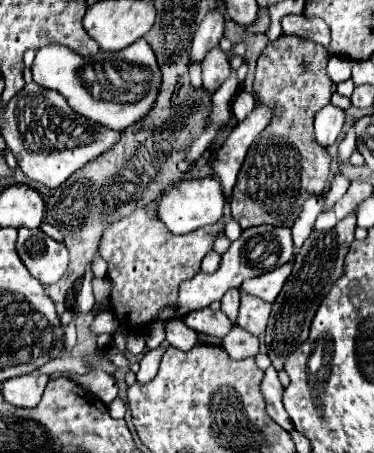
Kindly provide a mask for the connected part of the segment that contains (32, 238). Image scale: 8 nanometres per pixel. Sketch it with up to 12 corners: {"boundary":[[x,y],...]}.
{"boundary":[[18,228],[16,252],[44,286],[68,268],[66,246]]}

